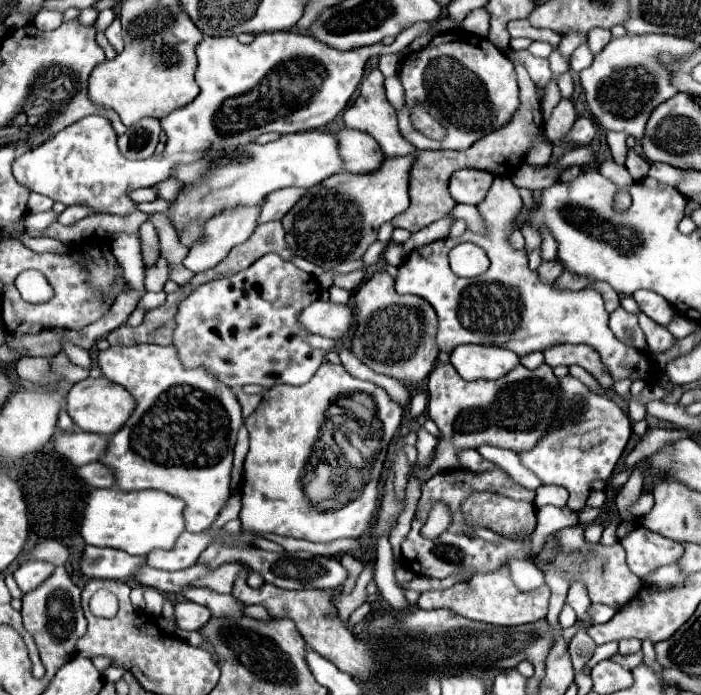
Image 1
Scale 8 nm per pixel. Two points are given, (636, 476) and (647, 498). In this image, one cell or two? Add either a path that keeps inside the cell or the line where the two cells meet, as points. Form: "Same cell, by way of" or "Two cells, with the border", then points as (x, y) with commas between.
Two cells, with the border (635, 520), (635, 517), (631, 514), (629, 508), (633, 506), (633, 504), (635, 504), (637, 500), (639, 500), (639, 498), (642, 496), (644, 492)

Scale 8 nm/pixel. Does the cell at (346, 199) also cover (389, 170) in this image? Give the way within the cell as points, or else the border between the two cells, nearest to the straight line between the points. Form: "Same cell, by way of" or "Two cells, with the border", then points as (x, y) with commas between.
Same cell, by way of (360, 196)

